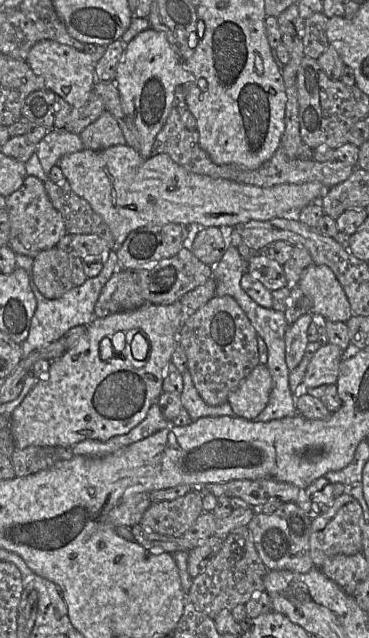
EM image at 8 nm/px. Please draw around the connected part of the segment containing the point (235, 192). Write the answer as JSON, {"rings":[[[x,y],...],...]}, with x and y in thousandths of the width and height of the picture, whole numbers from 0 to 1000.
{"rings":[[[344,226],[309,227],[279,235],[230,232],[173,243],[154,259],[165,263],[195,298],[228,310],[290,350],[317,387],[339,378],[352,364],[393,354],[480,350],[509,356],[515,351],[537,351],[550,356],[593,356],[618,361],[678,345],[721,346],[748,340],[799,339],[832,321],[859,318],[894,296],[867,285],[699,293],[607,279],[575,279],[504,266],[450,240],[390,248]]]}

